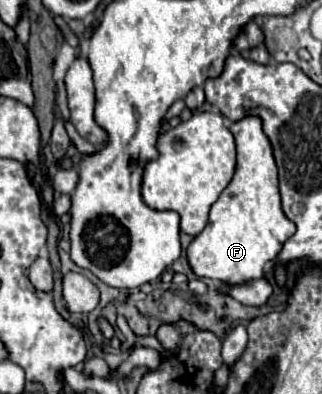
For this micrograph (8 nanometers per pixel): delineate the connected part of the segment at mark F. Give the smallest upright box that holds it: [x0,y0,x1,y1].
[188,116,296,284]

